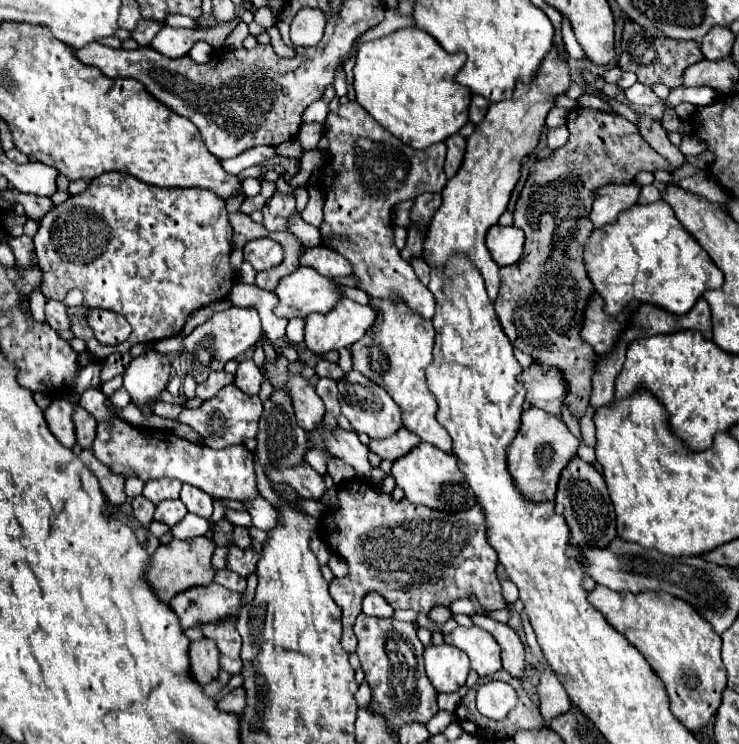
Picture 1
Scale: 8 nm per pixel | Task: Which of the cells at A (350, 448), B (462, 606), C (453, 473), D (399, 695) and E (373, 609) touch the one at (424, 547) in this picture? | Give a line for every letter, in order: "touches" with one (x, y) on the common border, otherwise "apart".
A: touches (360, 478)
B: touches (457, 598)
C: touches (437, 509)
D: touches (354, 633)
E: touches (380, 594)

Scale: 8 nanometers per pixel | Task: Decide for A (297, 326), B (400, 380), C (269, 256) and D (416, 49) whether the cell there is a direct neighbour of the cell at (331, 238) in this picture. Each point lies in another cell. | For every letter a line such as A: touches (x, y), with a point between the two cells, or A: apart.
A: apart
B: touches (387, 300)
C: apart
D: touches (392, 133)

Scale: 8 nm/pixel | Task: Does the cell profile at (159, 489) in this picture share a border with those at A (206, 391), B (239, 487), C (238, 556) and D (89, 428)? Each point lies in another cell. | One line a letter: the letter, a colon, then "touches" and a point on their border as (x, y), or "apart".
A: apart
B: touches (165, 478)
C: apart
D: apart

